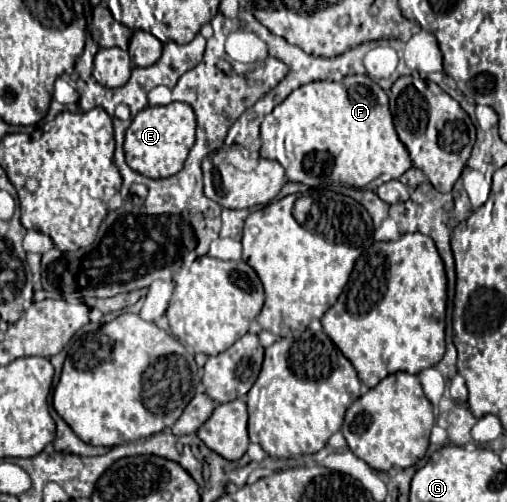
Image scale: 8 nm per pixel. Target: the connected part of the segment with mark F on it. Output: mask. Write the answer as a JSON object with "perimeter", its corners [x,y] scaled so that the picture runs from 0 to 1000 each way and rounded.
{"perimeter":[[[724,149],[594,169],[519,237],[513,279],[519,317],[550,321],[570,361],[609,373],[637,365],[744,376],[811,333],[803,297],[779,265],[767,197]]]}

